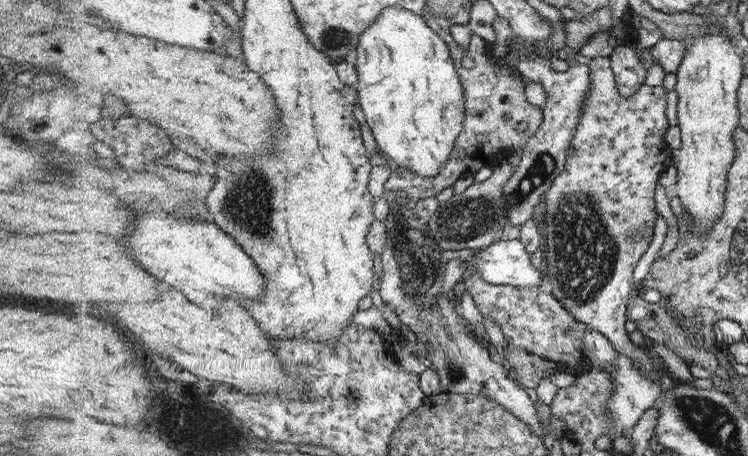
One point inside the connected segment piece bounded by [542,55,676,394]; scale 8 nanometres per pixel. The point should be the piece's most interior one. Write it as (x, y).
(599, 219)

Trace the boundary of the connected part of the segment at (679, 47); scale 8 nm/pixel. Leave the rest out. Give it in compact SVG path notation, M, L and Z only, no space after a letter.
M660 39L651 47L640 49L637 56L643 62L645 68L652 68L658 63L664 72L675 73L687 51L687 39L670 40Z

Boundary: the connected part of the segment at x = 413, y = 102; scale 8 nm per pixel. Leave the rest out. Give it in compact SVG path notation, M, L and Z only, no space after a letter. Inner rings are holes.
M390 6L361 34L356 50L358 59L354 66L359 77L355 89L358 90L358 104L365 116L366 129L372 131L381 152L396 164L420 176L436 176L449 160L465 121L465 87L448 43L422 16L402 7Z

